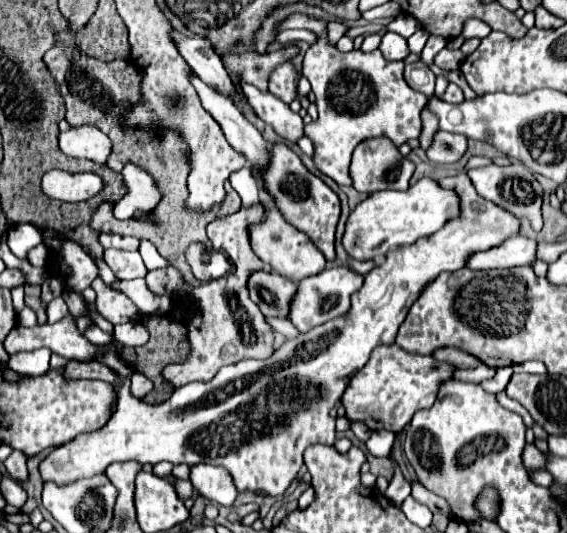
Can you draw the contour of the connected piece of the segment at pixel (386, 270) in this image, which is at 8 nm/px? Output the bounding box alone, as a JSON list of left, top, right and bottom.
[39,172,519,496]

